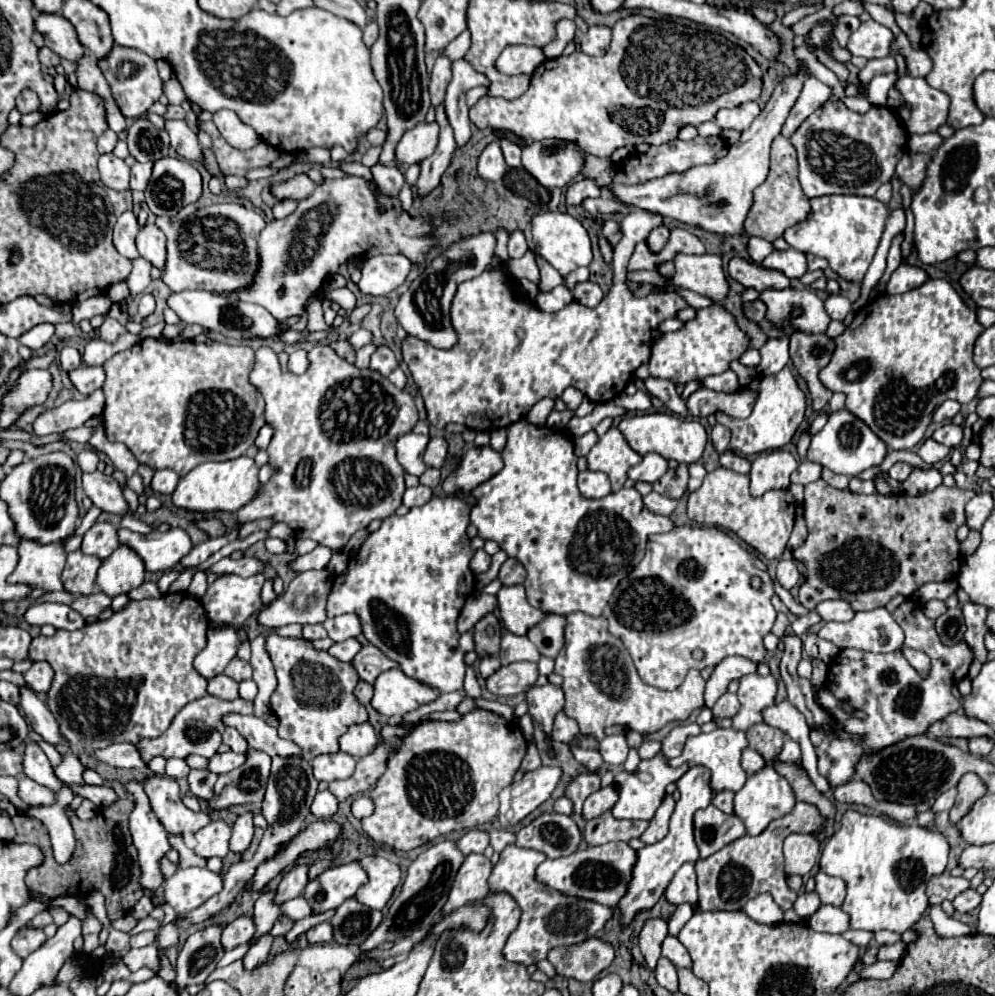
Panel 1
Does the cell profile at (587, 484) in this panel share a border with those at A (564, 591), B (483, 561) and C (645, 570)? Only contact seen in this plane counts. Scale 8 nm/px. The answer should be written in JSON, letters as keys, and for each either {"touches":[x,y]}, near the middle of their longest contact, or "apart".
{"A":{"touches":[584,496]},"B":"apart","C":"apart"}

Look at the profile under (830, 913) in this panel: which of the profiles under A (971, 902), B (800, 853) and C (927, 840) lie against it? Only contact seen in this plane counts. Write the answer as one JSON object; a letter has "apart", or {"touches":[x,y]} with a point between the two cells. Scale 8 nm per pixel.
{"A":"apart","B":"apart","C":{"touches":[847,913]}}

